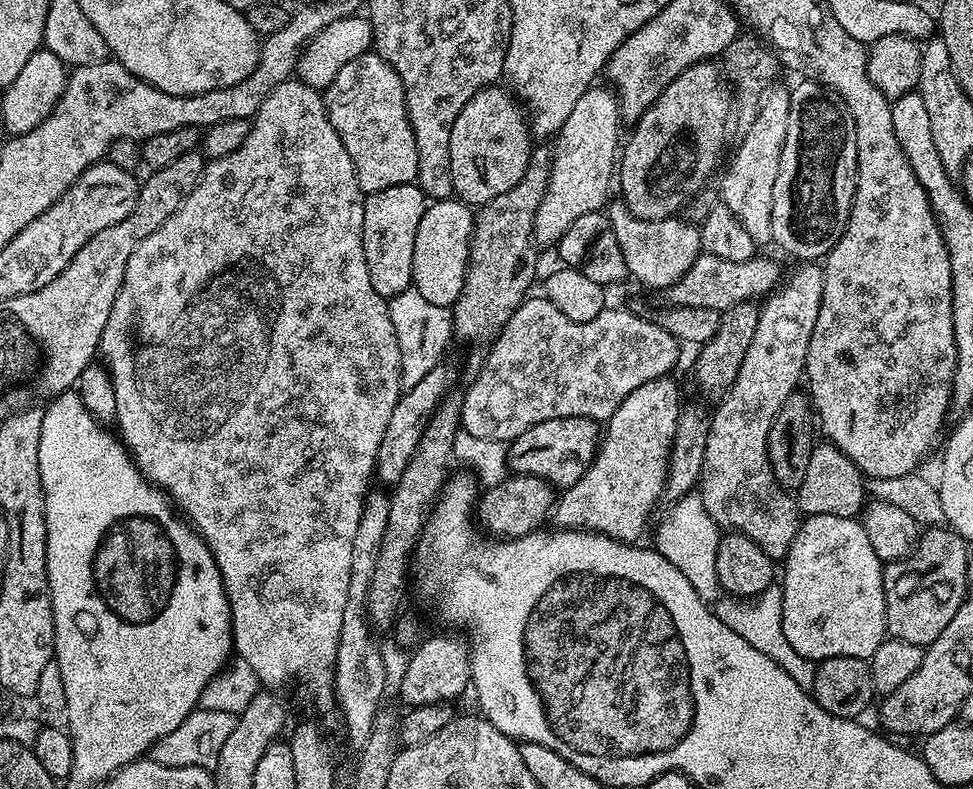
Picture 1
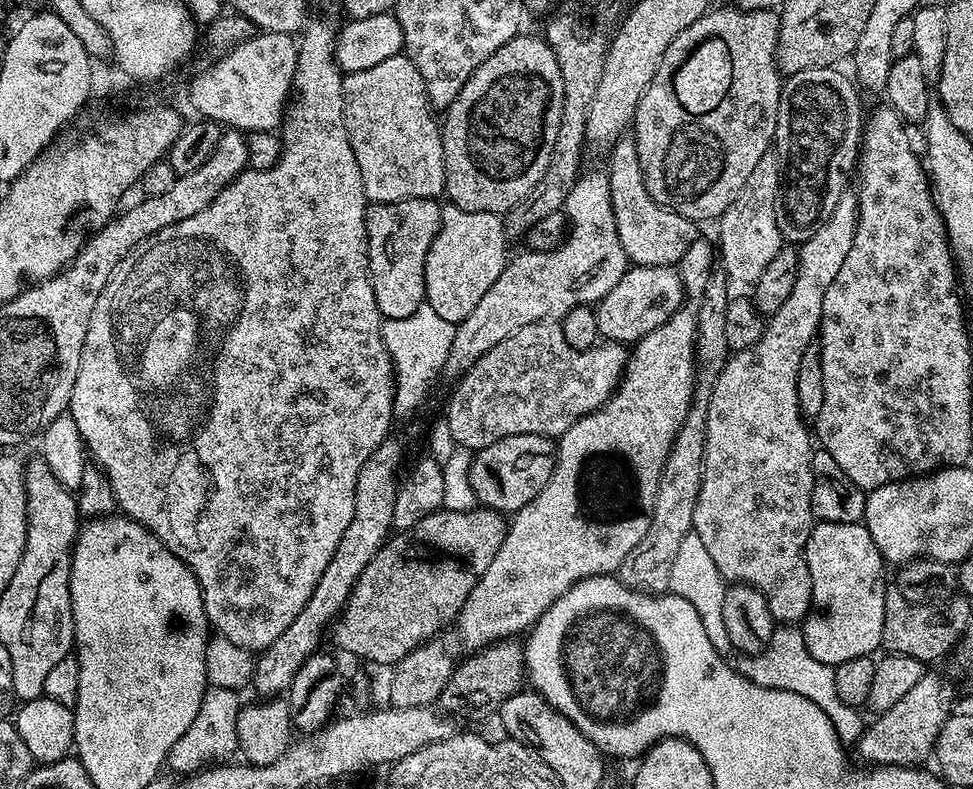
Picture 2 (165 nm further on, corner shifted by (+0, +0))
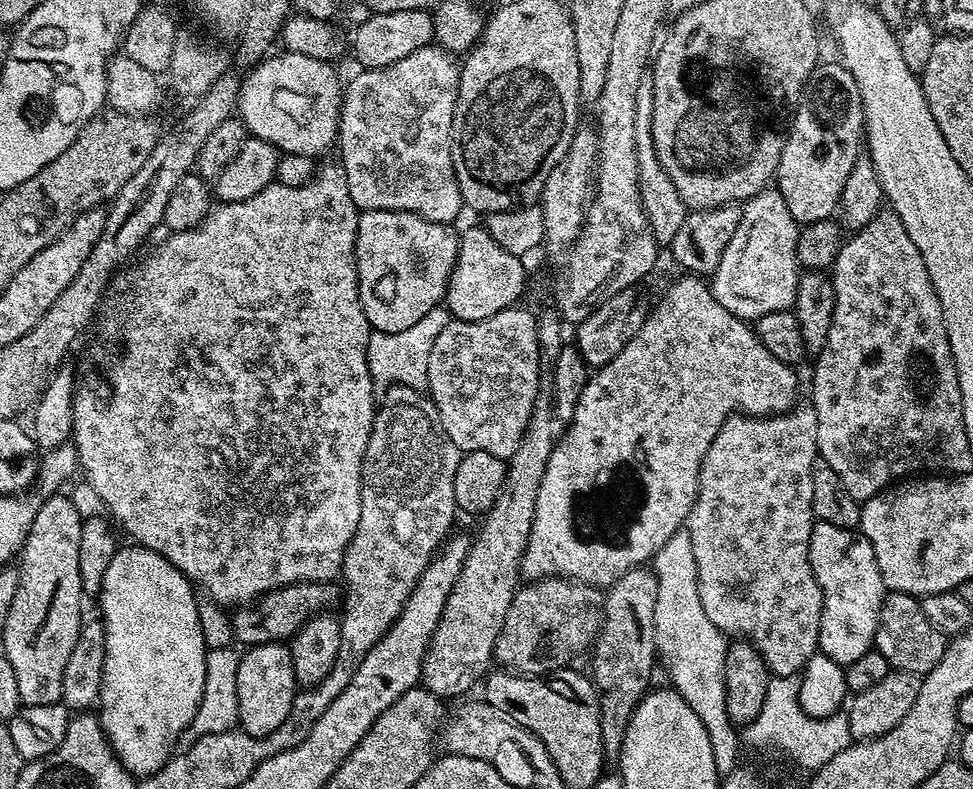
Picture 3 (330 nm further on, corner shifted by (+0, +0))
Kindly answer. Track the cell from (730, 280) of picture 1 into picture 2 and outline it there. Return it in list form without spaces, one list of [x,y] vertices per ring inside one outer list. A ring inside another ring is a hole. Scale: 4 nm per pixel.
[[[632,266],[622,274],[618,286],[610,294],[602,297],[595,305],[596,321],[600,336],[605,341],[635,345],[650,330],[662,326],[685,303],[684,283],[675,267],[666,266]]]

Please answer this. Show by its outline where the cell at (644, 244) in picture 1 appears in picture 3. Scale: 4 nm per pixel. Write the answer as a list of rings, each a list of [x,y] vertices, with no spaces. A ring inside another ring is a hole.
[[[651,75],[642,78],[642,86],[638,86],[638,98],[634,109],[634,154],[638,158],[638,190],[642,198],[642,210],[646,210],[646,222],[650,222],[650,230],[654,234],[657,245],[671,245],[674,234],[682,227],[682,222],[688,217],[689,209],[685,208],[678,190],[674,190],[674,182],[670,182],[670,174],[662,170],[662,162],[658,162],[658,154],[654,150],[654,134],[652,133],[652,119],[654,118],[654,86]]]

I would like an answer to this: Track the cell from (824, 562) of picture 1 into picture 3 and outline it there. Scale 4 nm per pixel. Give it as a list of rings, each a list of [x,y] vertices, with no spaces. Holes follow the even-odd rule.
[[[816,522],[813,523],[810,534],[808,557],[810,558],[810,566],[814,570],[814,578],[824,595],[819,651],[834,662],[846,666],[850,662],[862,658],[862,654],[873,651],[876,643],[878,618],[882,610],[886,589],[882,582],[882,574],[878,570],[878,558],[874,558],[874,546],[870,546],[864,533],[857,529],[830,526],[830,522]]]

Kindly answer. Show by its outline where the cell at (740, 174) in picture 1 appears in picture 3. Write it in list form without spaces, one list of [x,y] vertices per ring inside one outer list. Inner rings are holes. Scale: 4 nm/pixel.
[[[772,186],[764,189],[756,196],[742,204],[742,222],[738,222],[738,230],[734,230],[734,238],[730,238],[730,246],[726,246],[726,254],[722,254],[722,262],[718,262],[718,270],[710,277],[710,287],[714,298],[730,310],[738,319],[755,322],[762,314],[787,312],[796,303],[796,284],[800,281],[801,269],[796,262],[796,247],[801,225],[786,210],[786,202],[782,194]]]

